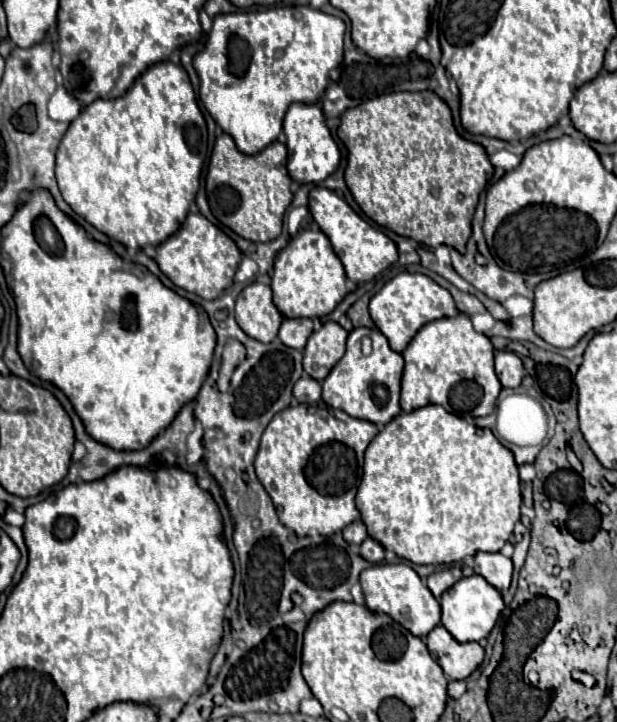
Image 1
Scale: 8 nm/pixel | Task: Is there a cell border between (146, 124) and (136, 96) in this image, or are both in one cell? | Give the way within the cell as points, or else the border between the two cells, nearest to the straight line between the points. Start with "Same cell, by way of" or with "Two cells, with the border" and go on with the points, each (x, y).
Same cell, by way of (141, 110)

